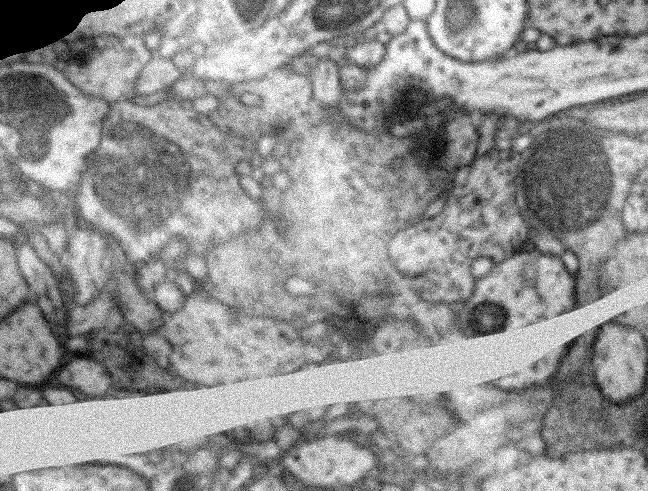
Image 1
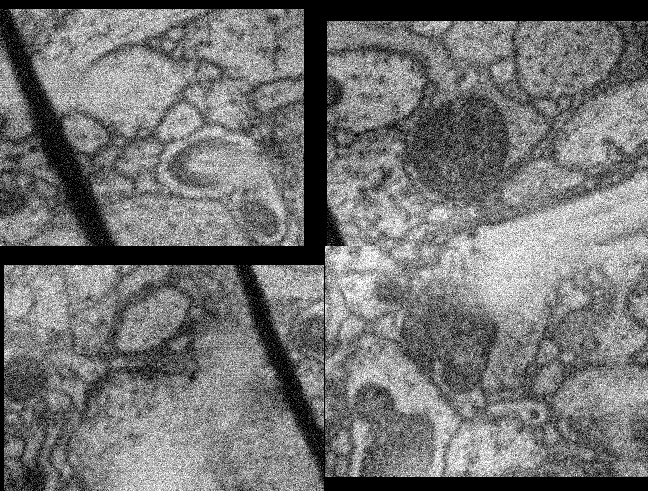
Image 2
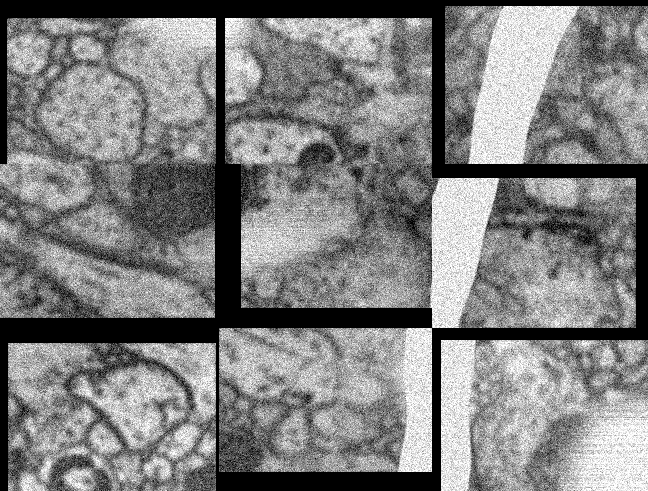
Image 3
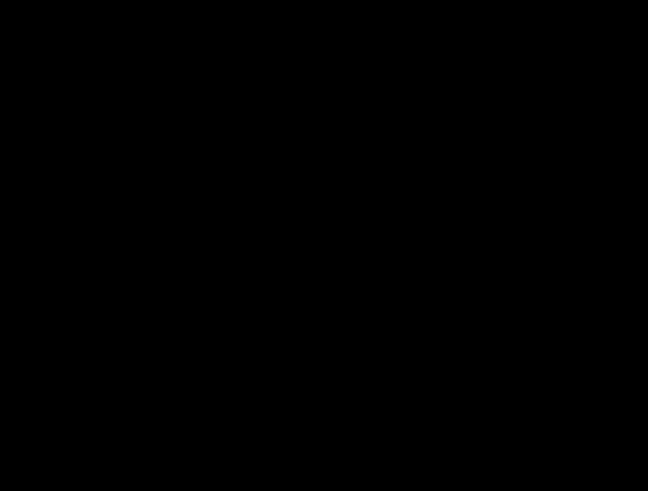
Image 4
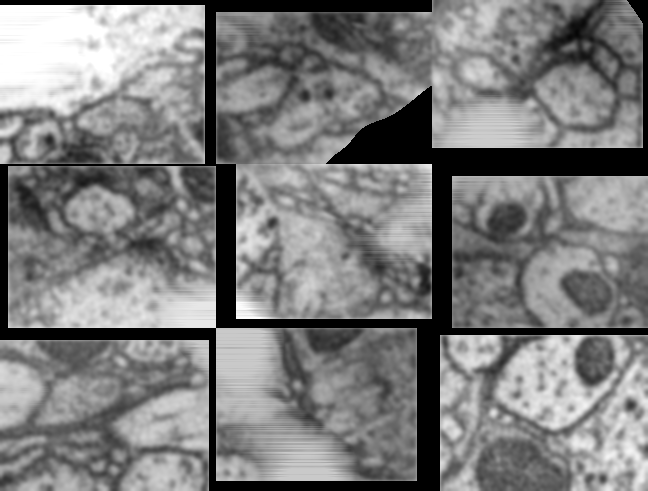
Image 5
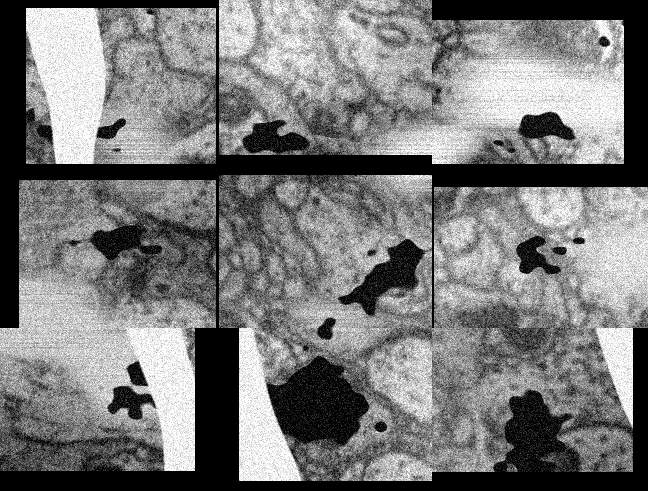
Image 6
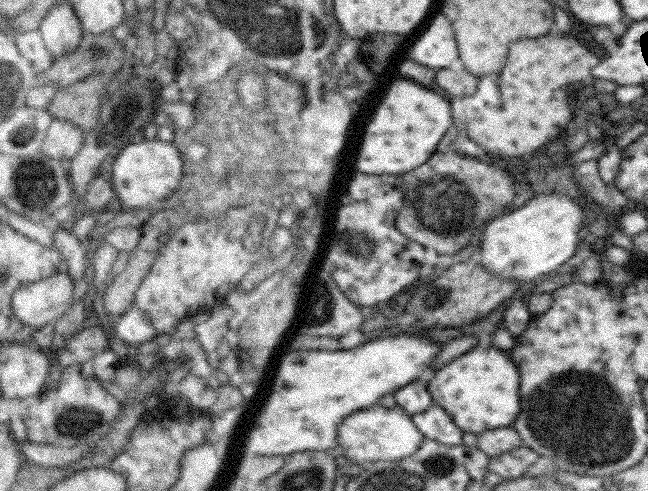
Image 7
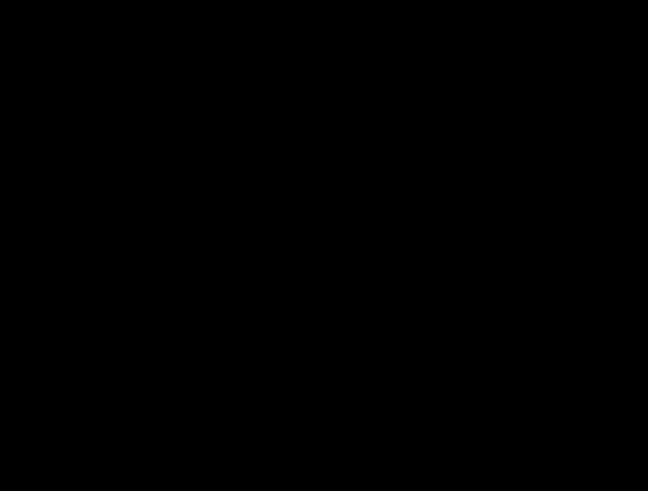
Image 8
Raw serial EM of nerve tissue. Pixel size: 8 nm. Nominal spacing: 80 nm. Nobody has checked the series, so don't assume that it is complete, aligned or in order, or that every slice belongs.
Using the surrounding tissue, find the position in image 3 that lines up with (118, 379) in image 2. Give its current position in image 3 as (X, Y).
(574, 235)

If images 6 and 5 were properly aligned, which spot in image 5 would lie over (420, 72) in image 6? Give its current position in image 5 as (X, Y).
(150, 25)

